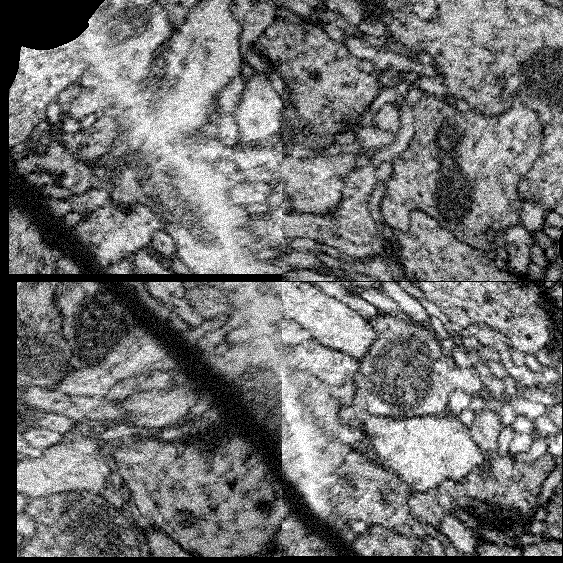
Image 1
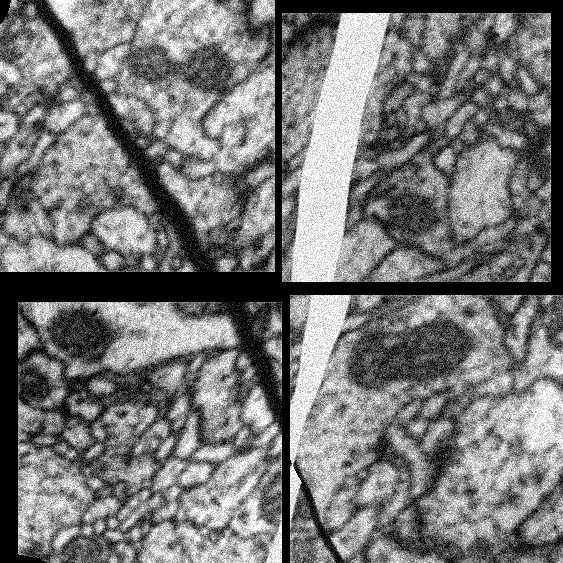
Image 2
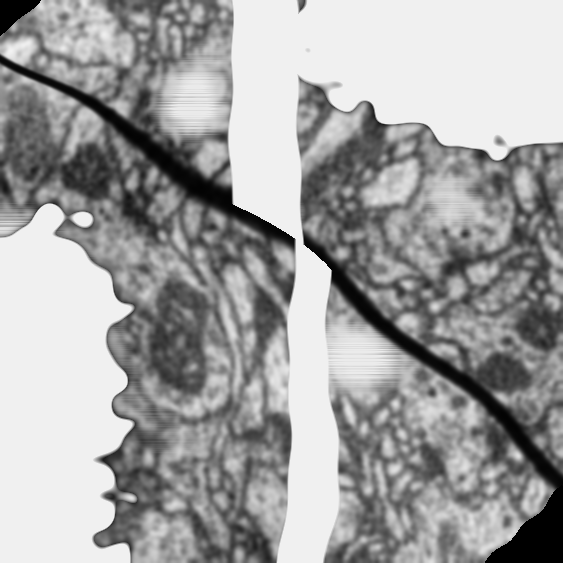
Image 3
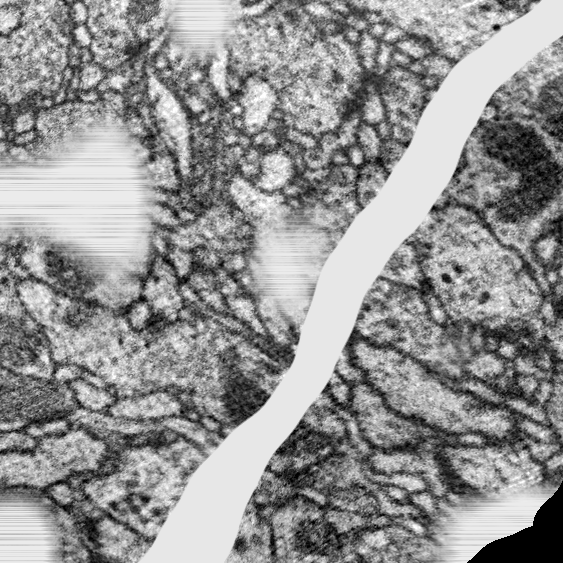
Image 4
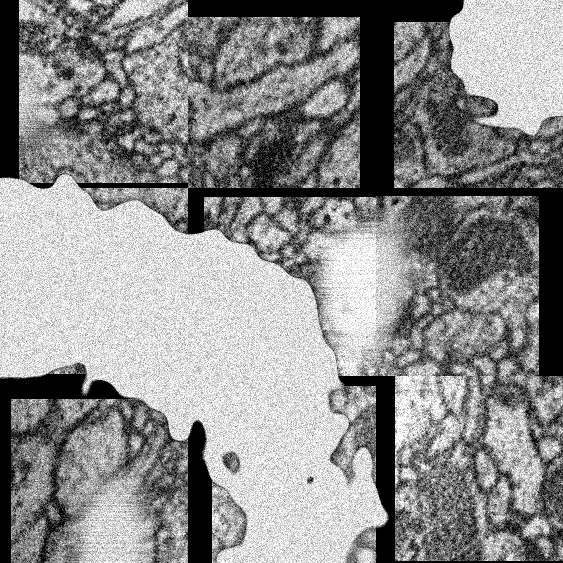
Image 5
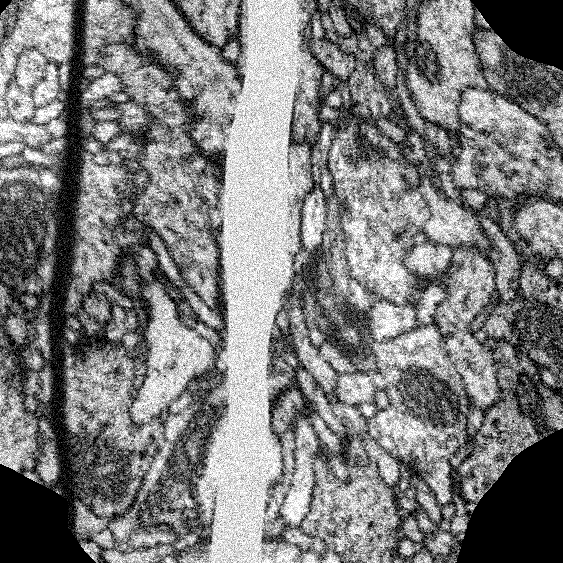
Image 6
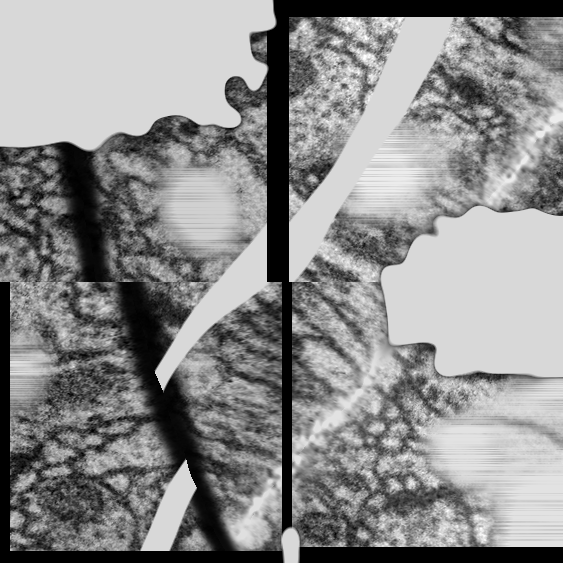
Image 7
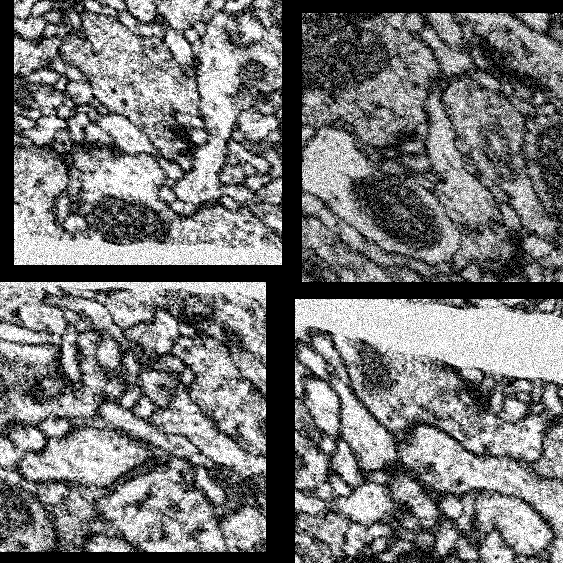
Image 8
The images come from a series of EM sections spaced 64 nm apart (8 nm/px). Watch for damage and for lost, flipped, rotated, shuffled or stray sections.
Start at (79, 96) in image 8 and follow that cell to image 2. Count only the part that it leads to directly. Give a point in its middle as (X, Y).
(135, 501)

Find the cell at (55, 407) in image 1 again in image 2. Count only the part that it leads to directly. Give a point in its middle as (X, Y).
(342, 545)

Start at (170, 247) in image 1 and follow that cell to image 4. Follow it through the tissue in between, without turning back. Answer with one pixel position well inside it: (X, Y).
(168, 199)

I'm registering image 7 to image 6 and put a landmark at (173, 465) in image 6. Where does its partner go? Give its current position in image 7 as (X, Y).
(157, 131)

